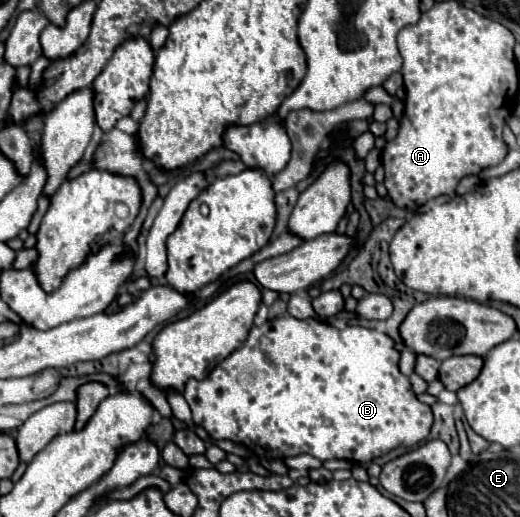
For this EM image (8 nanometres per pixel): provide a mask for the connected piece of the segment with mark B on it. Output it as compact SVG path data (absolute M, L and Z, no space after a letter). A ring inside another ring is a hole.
M283 315L277 319L267 321L263 327L253 327L249 331L247 341L243 343L243 347L239 347L237 351L233 351L227 359L221 361L221 365L217 365L203 381L197 379L189 379L185 389L183 389L183 397L191 407L193 413L193 421L197 425L201 425L213 439L229 439L233 443L241 443L245 447L249 447L255 455L259 457L275 457L275 459L285 459L285 457L293 457L293 455L301 455L301 453L309 453L321 461L327 459L347 459L347 461L371 461L373 457L385 455L387 451L399 447L399 445L415 445L421 439L425 439L429 435L431 423L433 423L433 415L431 415L431 407L423 405L421 401L417 401L415 393L411 391L409 379L405 375L399 373L399 351L395 349L395 343L391 337L375 331L375 329L365 329L365 327L345 327L345 329L335 329L333 325L327 323L319 323L315 319L295 319L291 315Z

